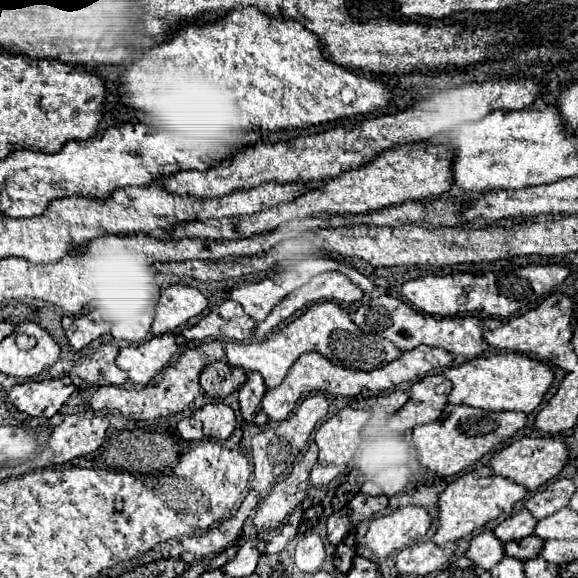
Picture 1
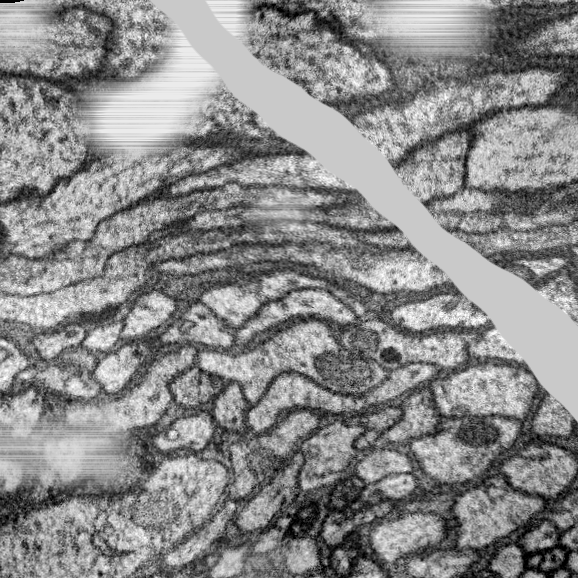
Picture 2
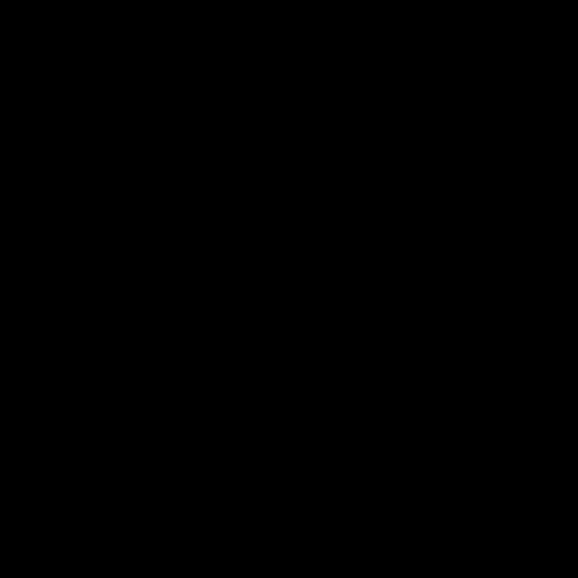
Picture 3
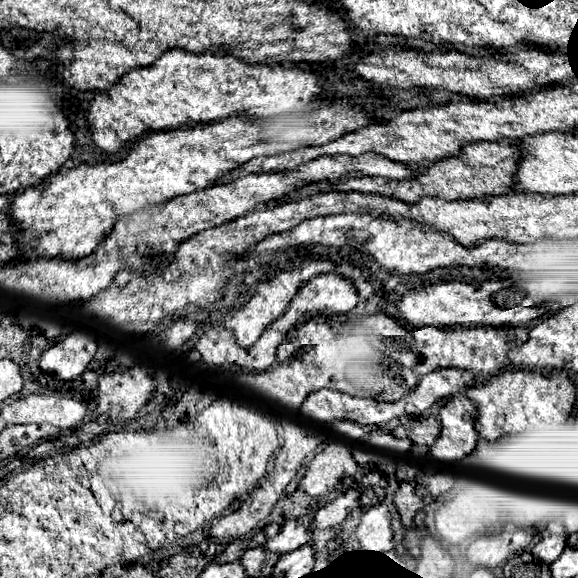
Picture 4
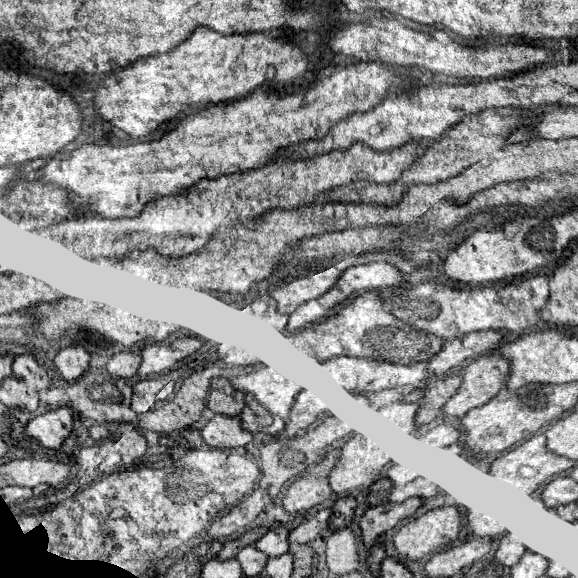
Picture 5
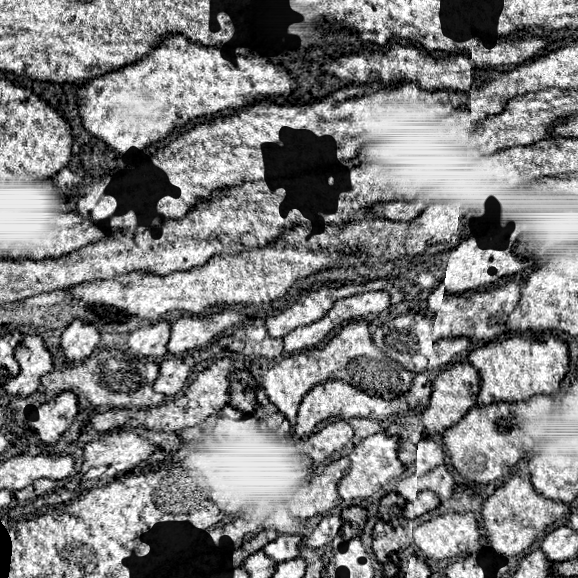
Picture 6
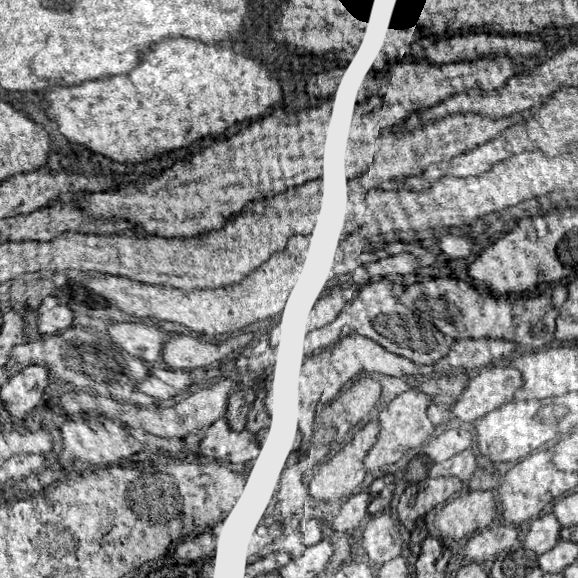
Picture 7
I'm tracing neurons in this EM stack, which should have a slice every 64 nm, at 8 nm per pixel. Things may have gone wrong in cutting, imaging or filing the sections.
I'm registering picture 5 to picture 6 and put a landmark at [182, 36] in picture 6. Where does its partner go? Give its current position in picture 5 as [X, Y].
[202, 28]

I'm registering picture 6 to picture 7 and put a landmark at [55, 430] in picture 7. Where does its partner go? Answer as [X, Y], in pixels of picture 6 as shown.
[87, 451]

